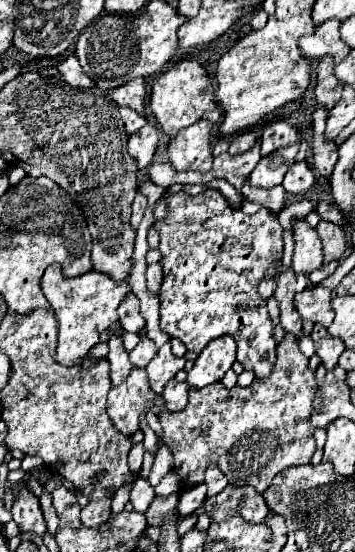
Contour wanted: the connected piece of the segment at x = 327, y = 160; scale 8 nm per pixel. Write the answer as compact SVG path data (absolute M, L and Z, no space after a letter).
M316 108L314 110L314 142L312 142L312 152L314 152L314 168L320 172L322 178L328 178L334 170L334 164L338 162L338 146L334 140L324 138L324 126L326 126L328 110L326 108Z

